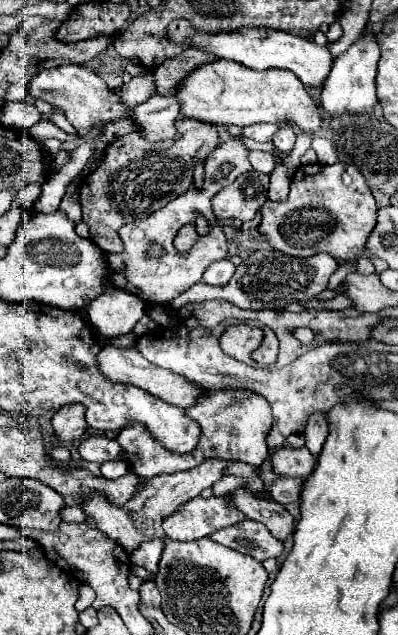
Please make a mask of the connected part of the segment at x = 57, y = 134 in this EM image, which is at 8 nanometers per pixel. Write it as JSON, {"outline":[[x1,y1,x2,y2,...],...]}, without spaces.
{"outline":[[41,120,37,122,33,128,31,128,31,136,35,140,45,140,45,138,55,138,55,140,61,140,61,142,69,141,74,142,74,134,66,134,61,128,57,128,53,122,49,120]]}

